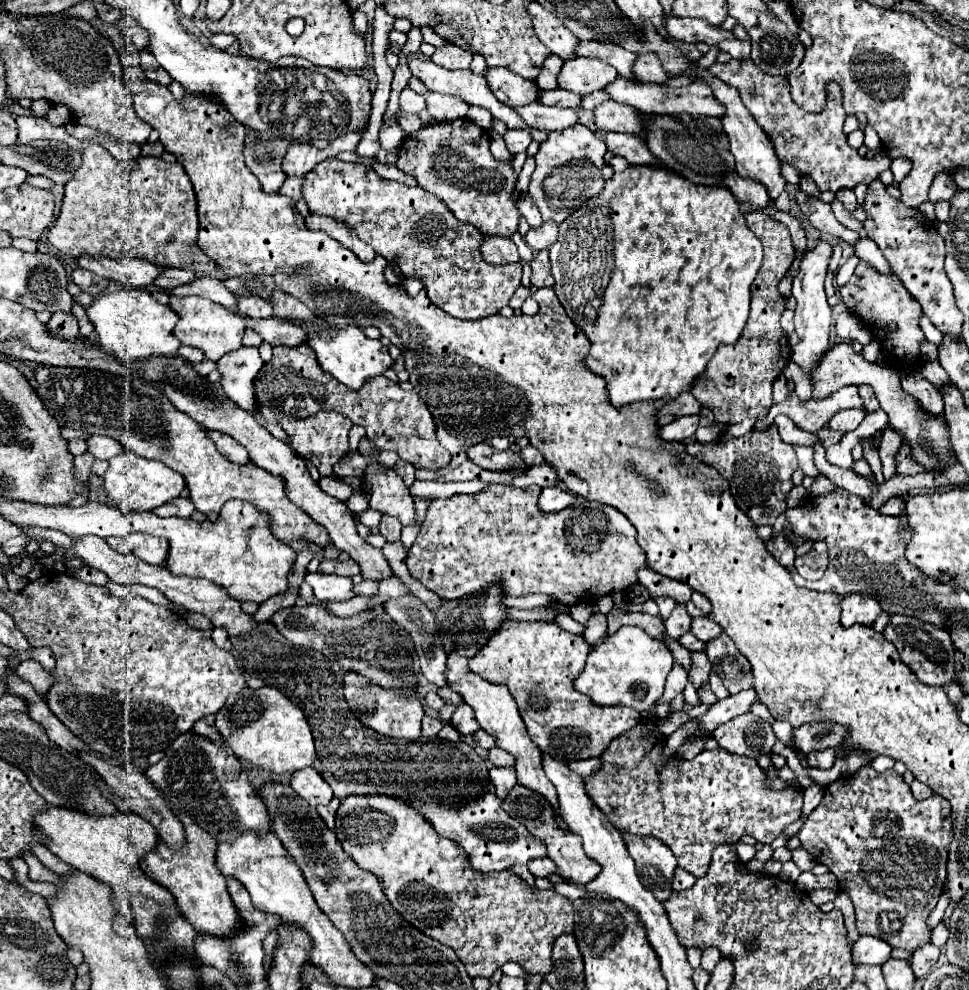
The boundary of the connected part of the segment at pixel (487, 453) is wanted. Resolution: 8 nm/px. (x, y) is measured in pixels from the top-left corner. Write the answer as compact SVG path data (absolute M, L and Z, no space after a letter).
M480 442L480 444L474 444L470 448L466 448L466 454L468 458L486 468L486 470L512 470L512 468L524 468L526 464L522 462L520 454L512 452L512 450L494 450L488 442Z

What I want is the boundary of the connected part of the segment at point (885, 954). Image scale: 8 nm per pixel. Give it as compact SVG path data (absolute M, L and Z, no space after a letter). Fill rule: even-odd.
M860 936L852 946L852 962L854 964L884 964L890 958L892 946L876 936Z

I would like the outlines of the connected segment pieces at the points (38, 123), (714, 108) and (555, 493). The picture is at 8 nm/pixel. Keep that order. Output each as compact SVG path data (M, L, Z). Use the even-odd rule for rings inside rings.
M19 116L17 144L30 144L34 140L48 139L67 143L74 149L80 149L87 139L79 140L70 136L64 126L55 126L46 118Z
M618 76L614 82L610 82L606 88L606 94L620 104L630 104L642 112L654 112L654 114L680 114L680 112L688 112L688 114L706 114L706 116L724 116L724 106L716 102L716 98L712 96L712 90L706 84L700 82L692 82L688 86L680 86L680 88L670 88L666 84L646 84L646 82L638 82L638 80L628 80L624 76Z
M542 488L538 506L544 512L558 512L558 510L570 506L576 498L578 498L576 494L570 494L566 490L562 490L562 488Z

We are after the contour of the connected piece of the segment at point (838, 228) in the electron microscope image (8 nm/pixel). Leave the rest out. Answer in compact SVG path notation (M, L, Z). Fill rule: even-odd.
M802 188L796 190L794 200L796 200L798 208L800 208L800 214L802 214L816 230L828 232L828 234L832 234L832 236L836 236L836 238L842 238L842 240L848 242L850 246L854 246L856 240L860 240L858 232L848 230L846 226L842 226L842 224L834 218L834 214L832 214L832 210L830 210L830 204L826 204L826 202L822 202L822 200L814 198L814 196L808 196Z

